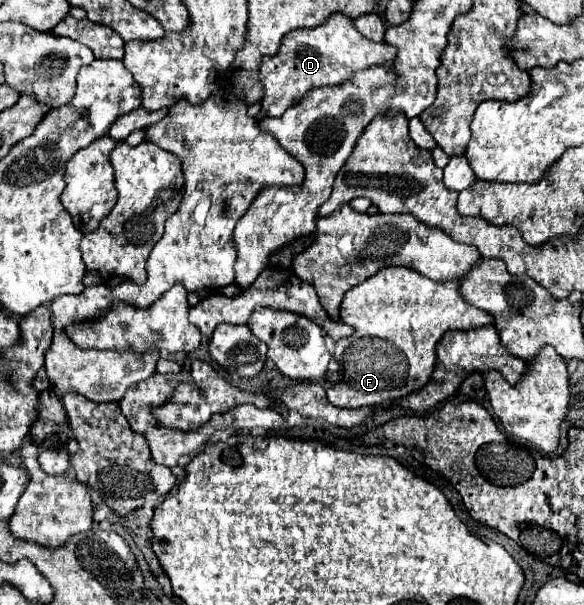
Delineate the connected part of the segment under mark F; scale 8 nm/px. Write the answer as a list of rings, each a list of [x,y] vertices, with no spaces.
[[[407,267],[381,269],[367,281],[347,291],[341,303],[341,321],[351,325],[355,331],[351,333],[351,337],[339,339],[335,343],[335,359],[341,365],[341,381],[327,389],[327,399],[333,405],[343,407],[367,407],[409,395],[411,391],[423,387],[429,381],[437,359],[435,343],[443,337],[445,331],[449,329],[467,331],[493,323],[489,313],[469,305],[459,297],[457,279],[455,283],[435,283]]]

